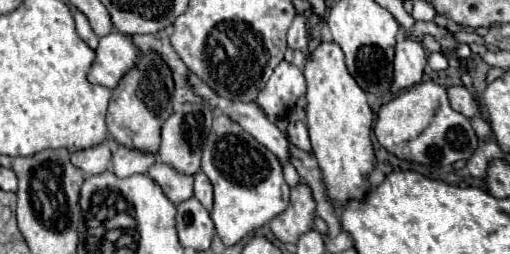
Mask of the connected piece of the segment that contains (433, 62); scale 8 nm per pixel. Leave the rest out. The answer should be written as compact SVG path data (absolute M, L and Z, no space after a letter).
M431 52L428 57L428 65L434 71L441 71L448 68L448 60L441 53Z

